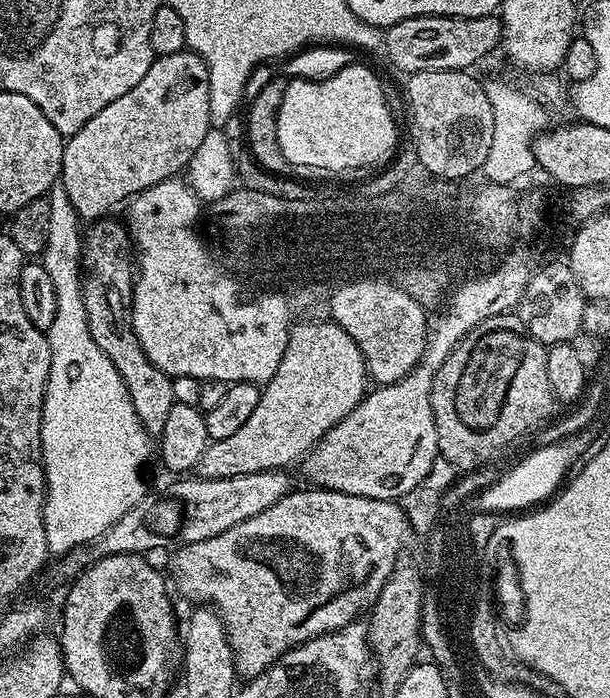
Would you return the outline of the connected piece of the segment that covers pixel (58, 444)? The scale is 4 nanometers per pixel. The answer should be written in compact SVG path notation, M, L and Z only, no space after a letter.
M59 182L53 186L49 200L50 232L47 235L45 248L42 253L42 263L46 274L50 274L50 278L54 278L54 294L58 294L58 310L54 314L54 323L50 325L50 330L46 333L48 345L50 346L50 374L48 375L48 385L44 395L42 430L40 433L42 434L42 458L44 459L44 525L46 526L46 542L48 543L49 553L53 557L62 558L67 552L91 545L105 530L110 526L114 526L114 522L118 522L118 518L122 518L122 514L126 514L126 510L130 510L130 506L134 506L144 497L146 494L146 487L144 488L144 463L148 460L150 437L142 426L138 414L134 414L134 402L130 402L130 394L126 390L118 370L114 370L114 362L110 362L110 358L106 358L106 354L102 354L102 350L98 350L98 342L94 342L94 338L90 338L90 326L86 322L86 306L84 305L82 290L80 289L82 283L82 221L80 215L74 210L64 185Z

